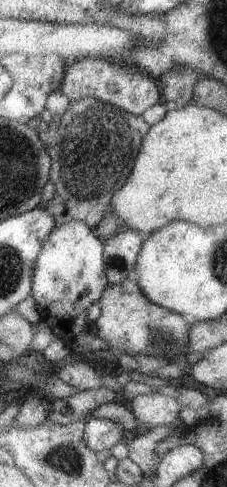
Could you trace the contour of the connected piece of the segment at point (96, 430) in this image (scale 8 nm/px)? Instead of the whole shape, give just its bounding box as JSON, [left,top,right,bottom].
[84,418,123,451]

